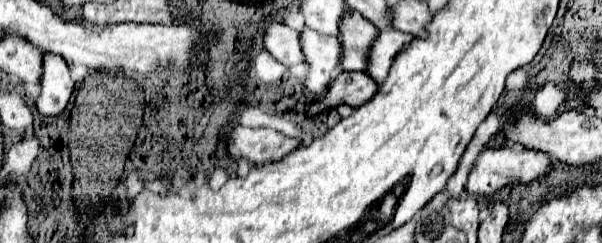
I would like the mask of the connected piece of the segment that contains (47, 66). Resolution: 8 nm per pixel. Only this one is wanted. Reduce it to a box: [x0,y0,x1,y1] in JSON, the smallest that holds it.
[36,52,74,116]

